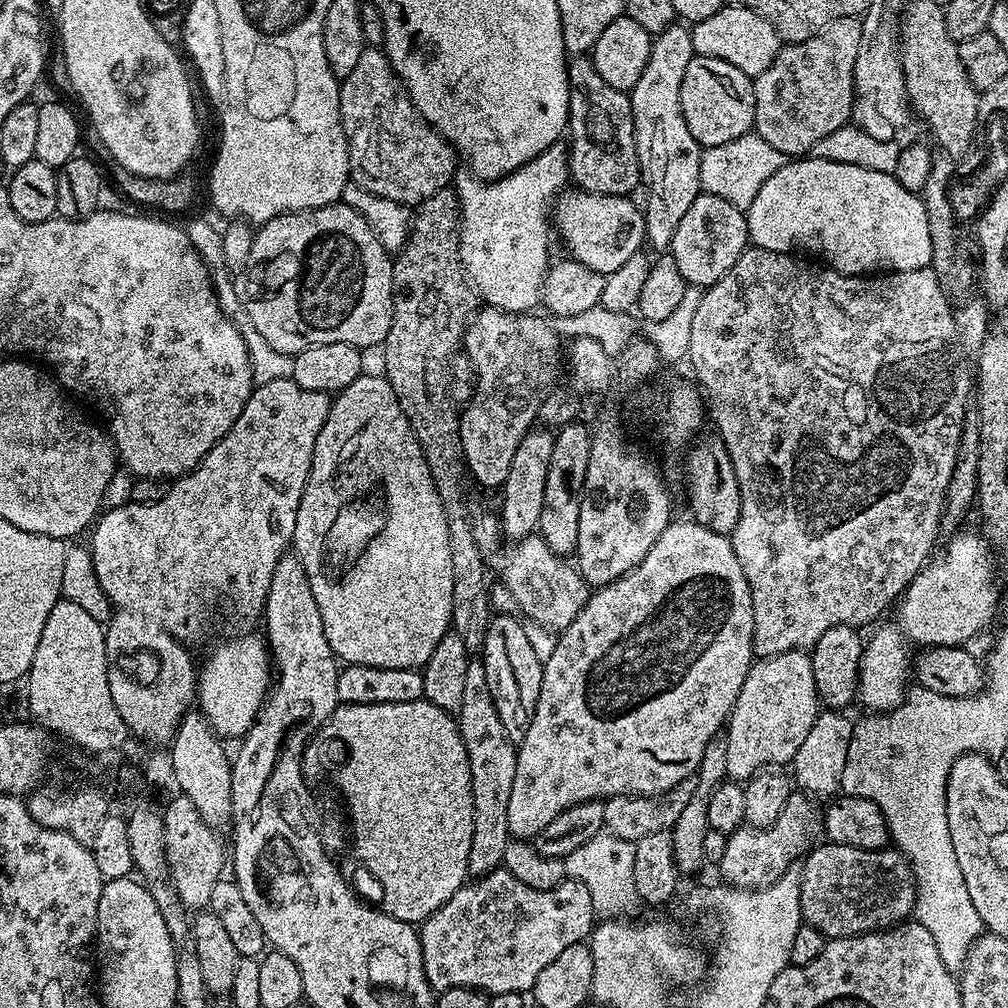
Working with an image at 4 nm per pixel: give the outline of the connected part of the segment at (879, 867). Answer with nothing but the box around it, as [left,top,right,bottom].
[800,842,916,940]

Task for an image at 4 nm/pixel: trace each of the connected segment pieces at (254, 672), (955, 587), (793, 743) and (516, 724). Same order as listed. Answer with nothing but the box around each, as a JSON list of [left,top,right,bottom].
[[198,636,270,738],[858,531,998,714],[726,651,821,782],[482,615,544,742]]

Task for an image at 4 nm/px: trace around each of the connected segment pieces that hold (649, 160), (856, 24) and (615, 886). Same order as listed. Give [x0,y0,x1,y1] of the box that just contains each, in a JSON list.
[[630,23,702,254],[754,16,862,158],[564,834,638,918]]

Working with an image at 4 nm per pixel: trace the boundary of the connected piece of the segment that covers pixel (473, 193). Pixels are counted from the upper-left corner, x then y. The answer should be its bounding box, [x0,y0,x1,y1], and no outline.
[452,138,571,313]

